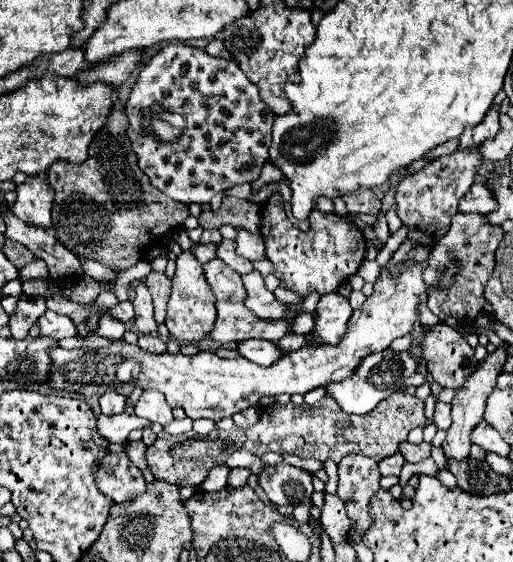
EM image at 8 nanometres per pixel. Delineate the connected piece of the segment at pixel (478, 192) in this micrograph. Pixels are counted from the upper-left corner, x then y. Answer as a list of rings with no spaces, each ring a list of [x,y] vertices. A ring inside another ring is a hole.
[[[473,184],[469,192],[459,202],[459,212],[481,212],[489,214],[497,208],[497,200],[493,200],[493,188],[489,184]]]

